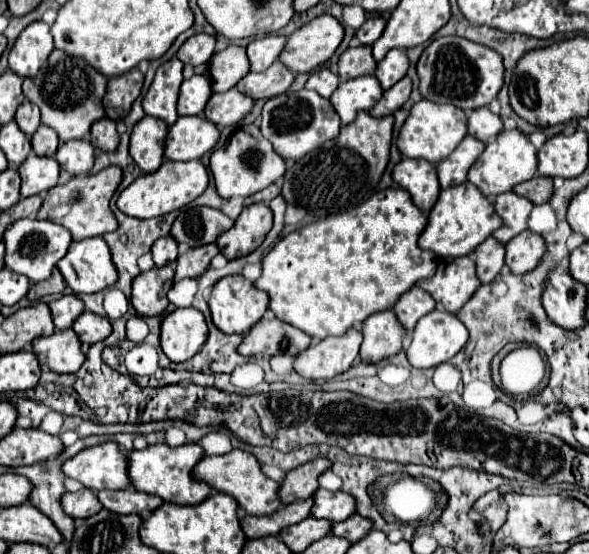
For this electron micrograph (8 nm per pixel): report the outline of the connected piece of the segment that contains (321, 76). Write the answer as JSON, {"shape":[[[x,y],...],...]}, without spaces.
{"shape":[[[318,69],[318,71],[314,71],[310,75],[310,79],[306,81],[306,89],[312,89],[312,91],[320,93],[326,99],[336,91],[338,85],[340,85],[340,79],[330,69]]]}

